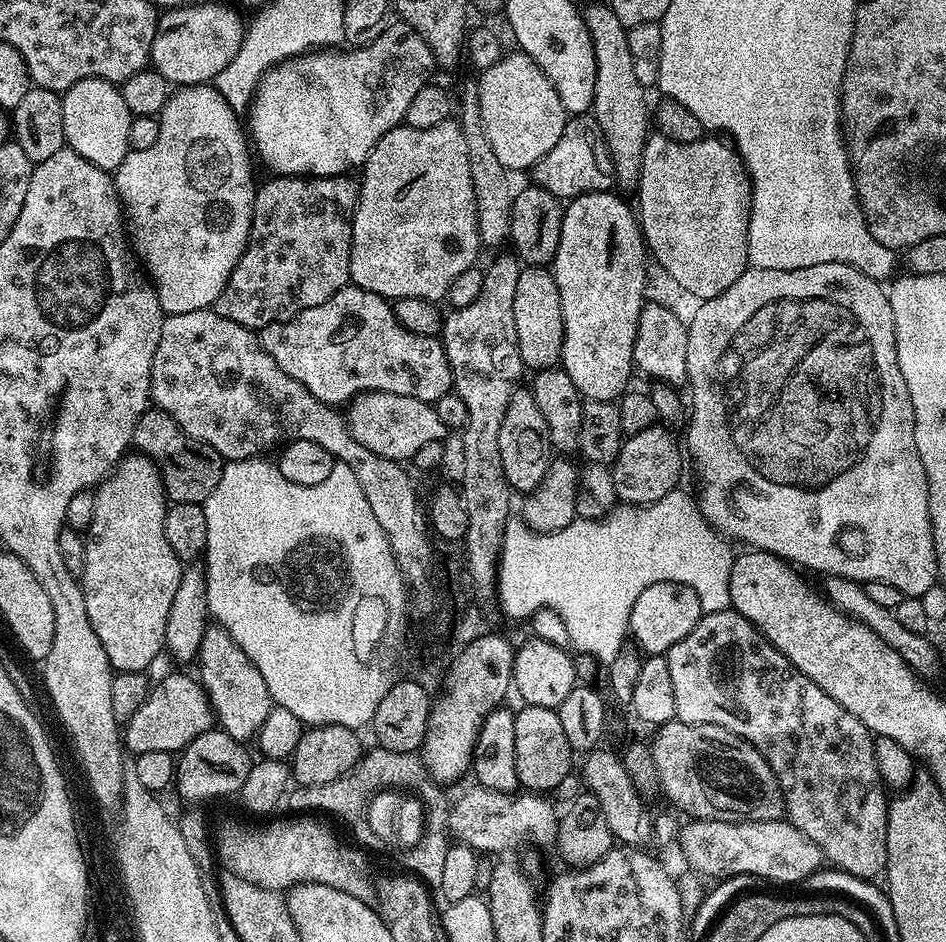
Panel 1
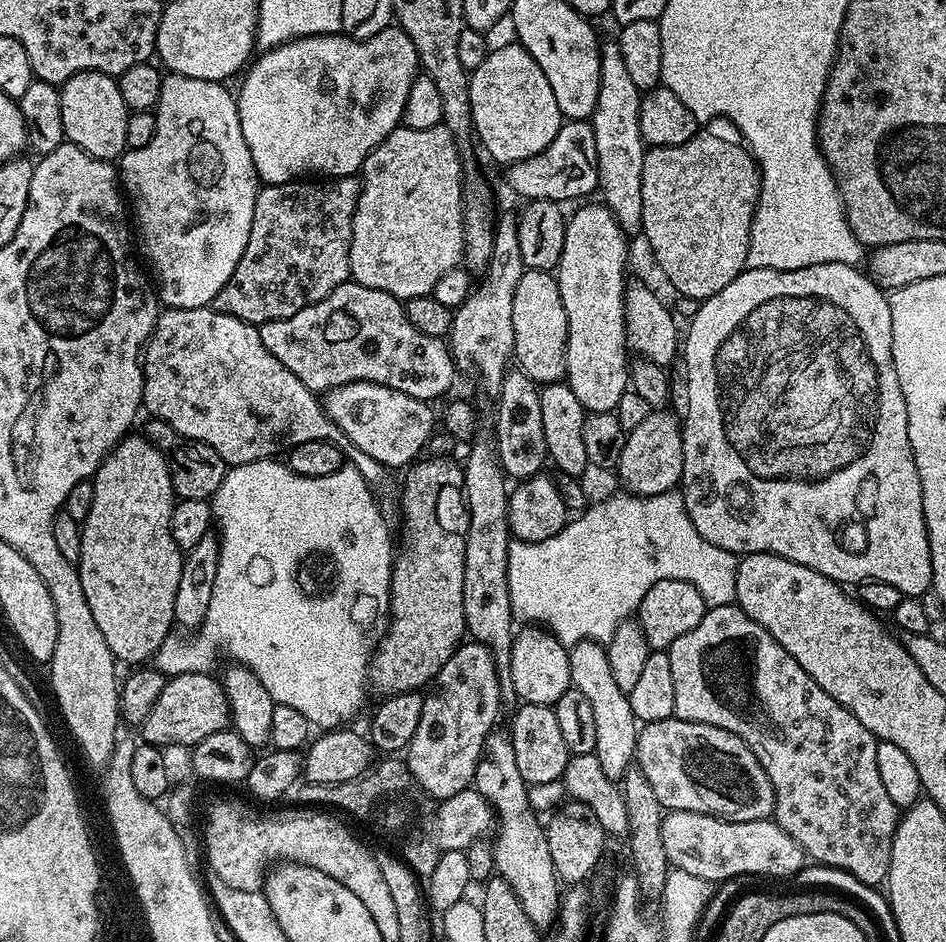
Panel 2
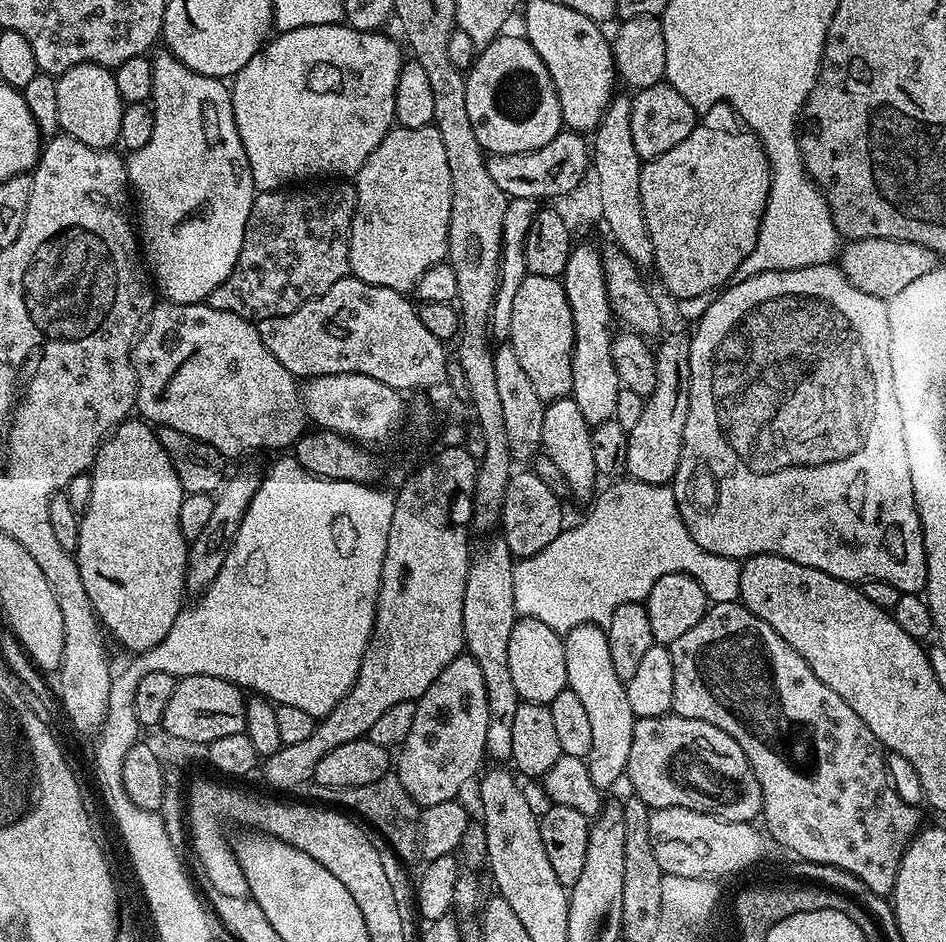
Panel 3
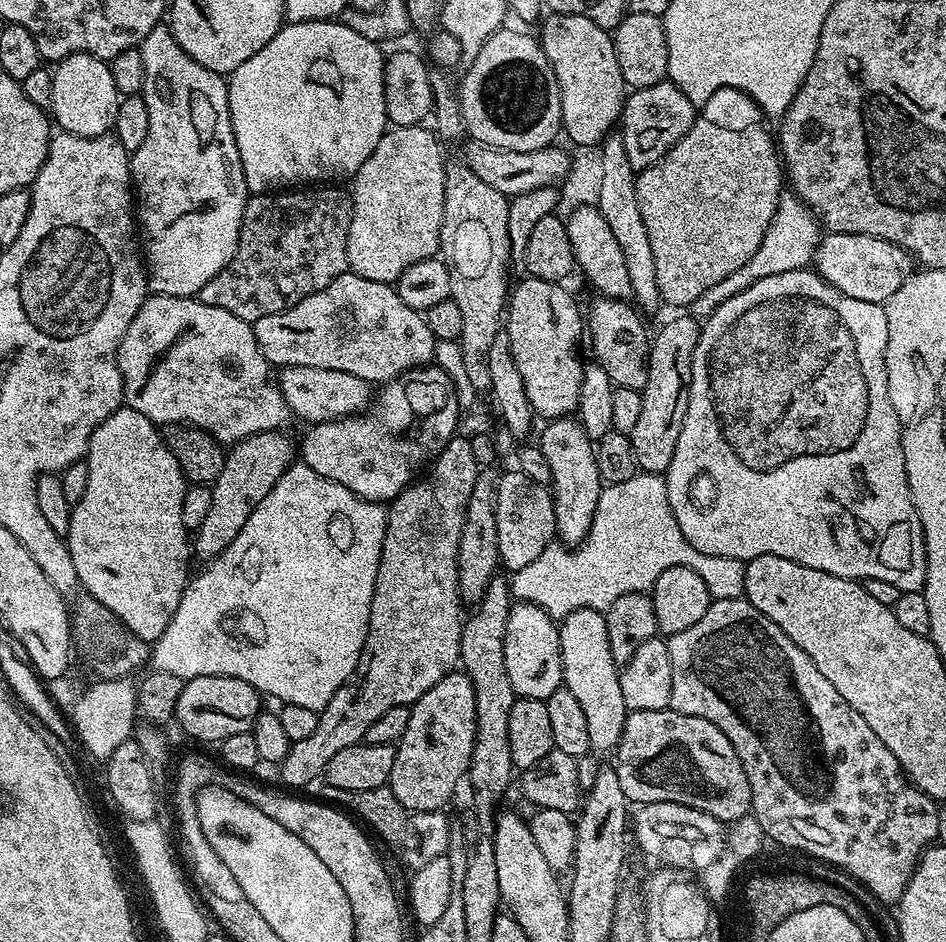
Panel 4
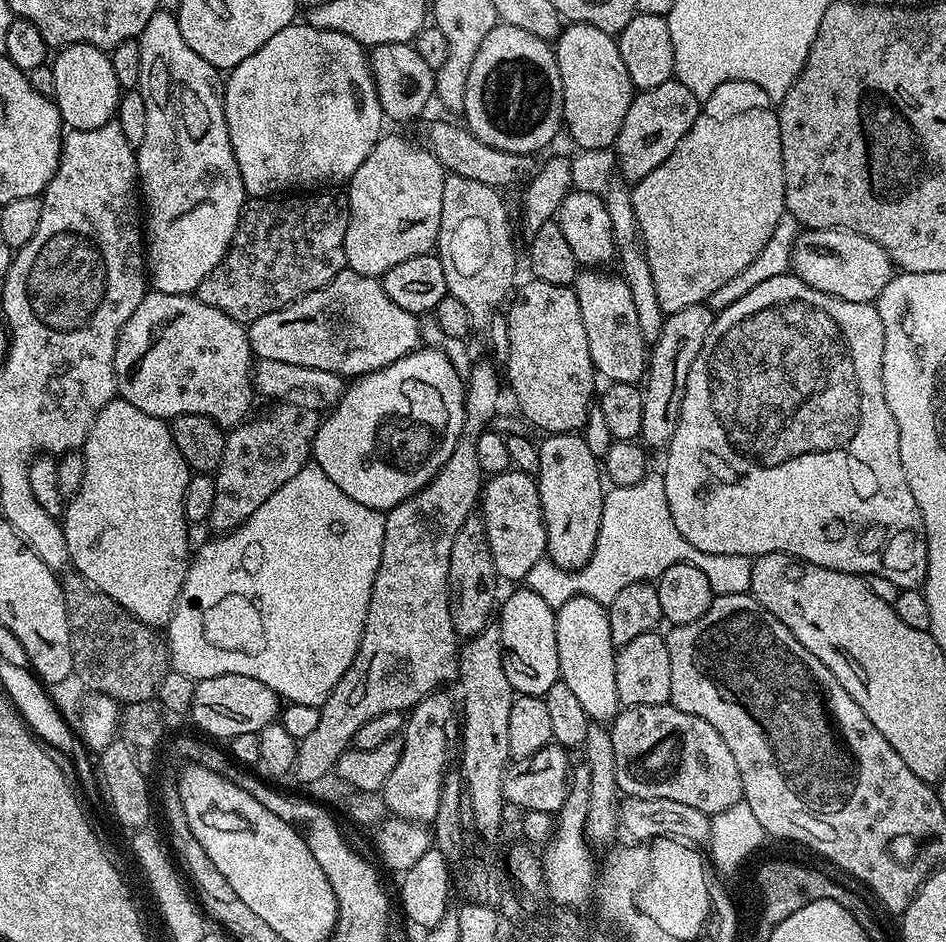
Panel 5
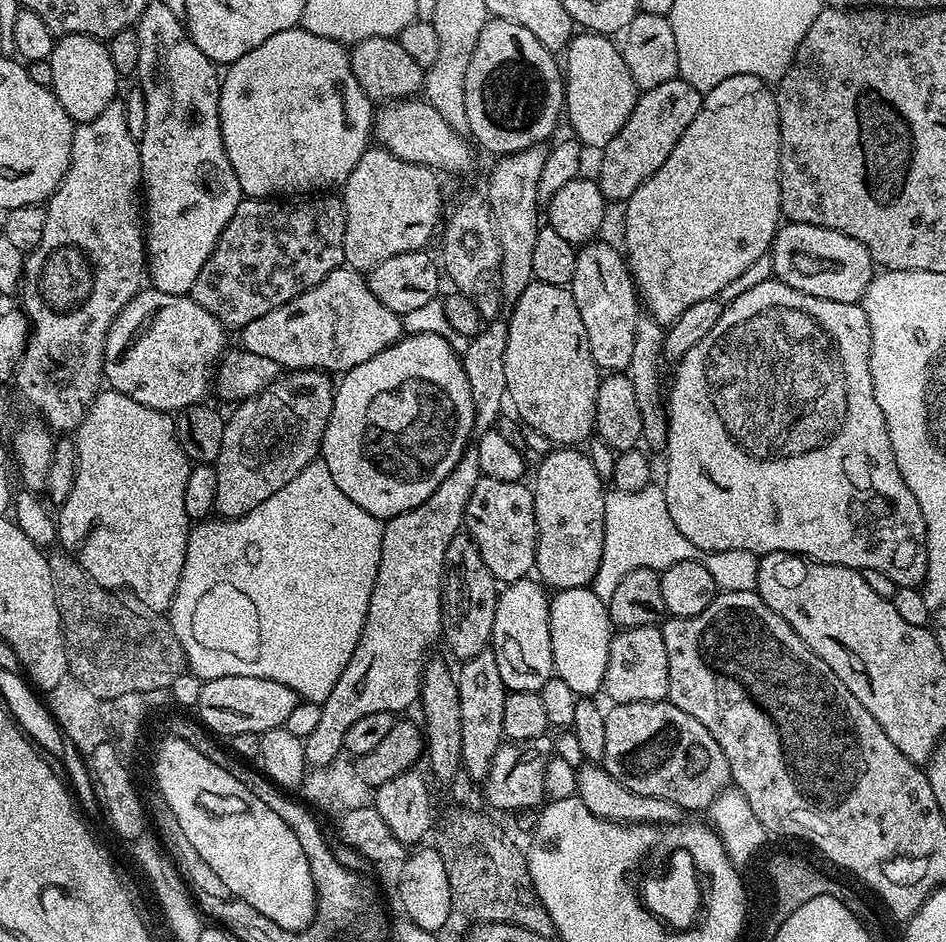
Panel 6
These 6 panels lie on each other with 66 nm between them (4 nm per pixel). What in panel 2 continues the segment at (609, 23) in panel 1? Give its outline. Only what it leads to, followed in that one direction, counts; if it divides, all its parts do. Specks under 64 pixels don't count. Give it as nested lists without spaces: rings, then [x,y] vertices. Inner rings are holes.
[[[601,43],[598,102],[590,117],[594,147],[598,149],[598,196],[612,211],[618,226],[632,238],[642,232],[642,162],[646,145],[640,130],[641,95],[642,89],[634,86],[626,71],[619,43]]]

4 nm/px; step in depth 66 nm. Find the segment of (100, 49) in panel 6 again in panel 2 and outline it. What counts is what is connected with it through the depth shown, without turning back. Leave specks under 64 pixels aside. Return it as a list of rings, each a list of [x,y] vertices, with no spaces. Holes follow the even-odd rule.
[[[79,72],[60,88],[65,141],[86,150],[94,158],[109,162],[123,156],[128,148],[126,122],[130,113],[116,82],[117,77],[107,76],[105,72]]]

